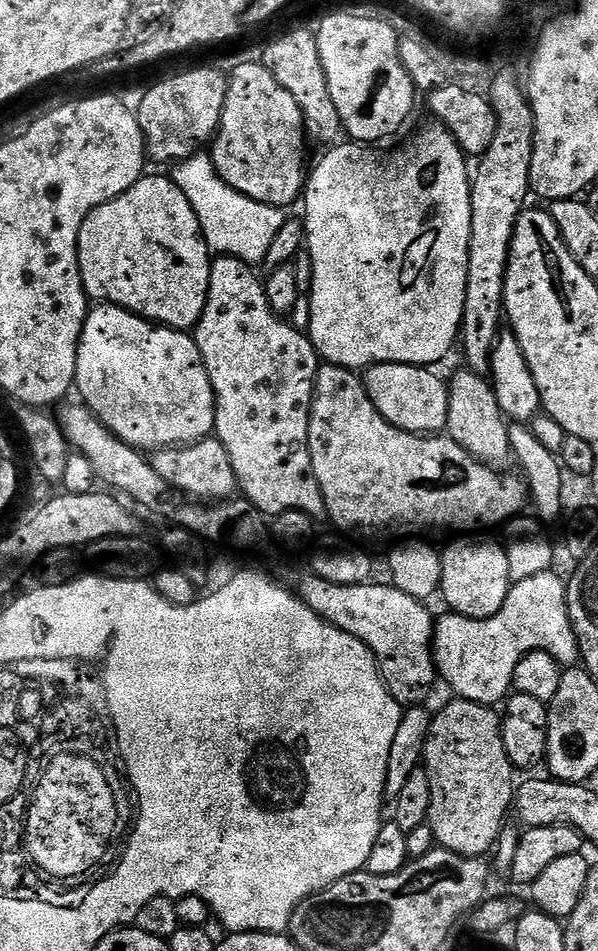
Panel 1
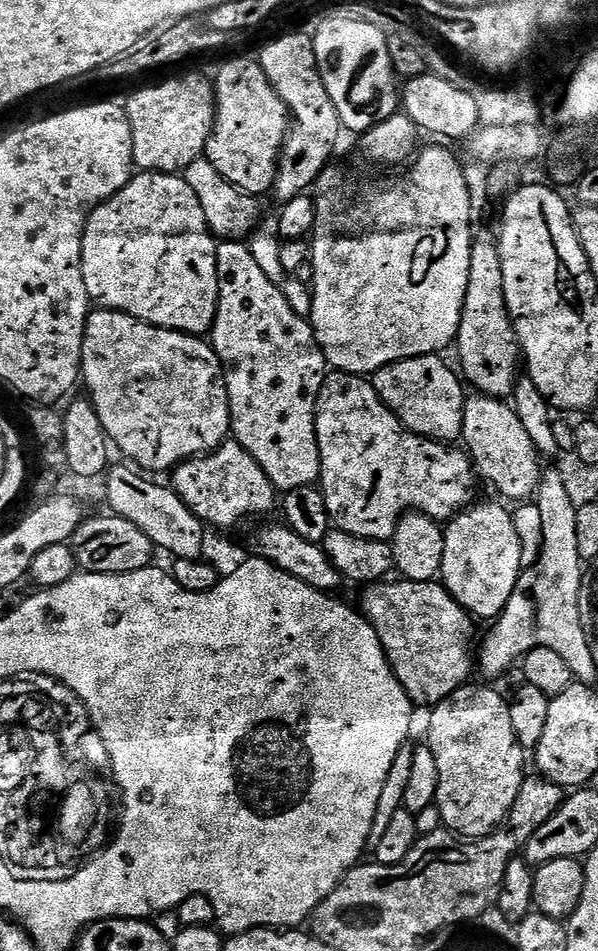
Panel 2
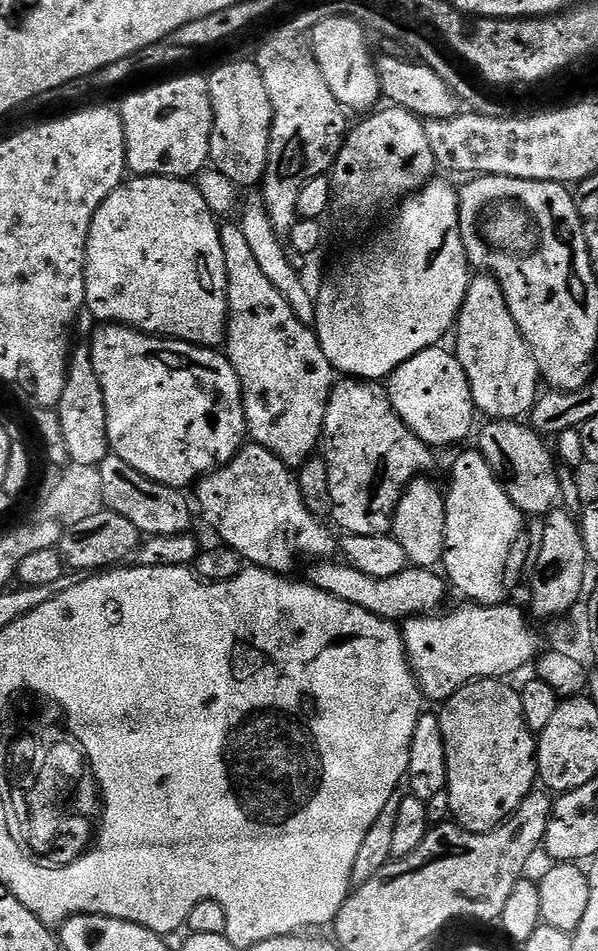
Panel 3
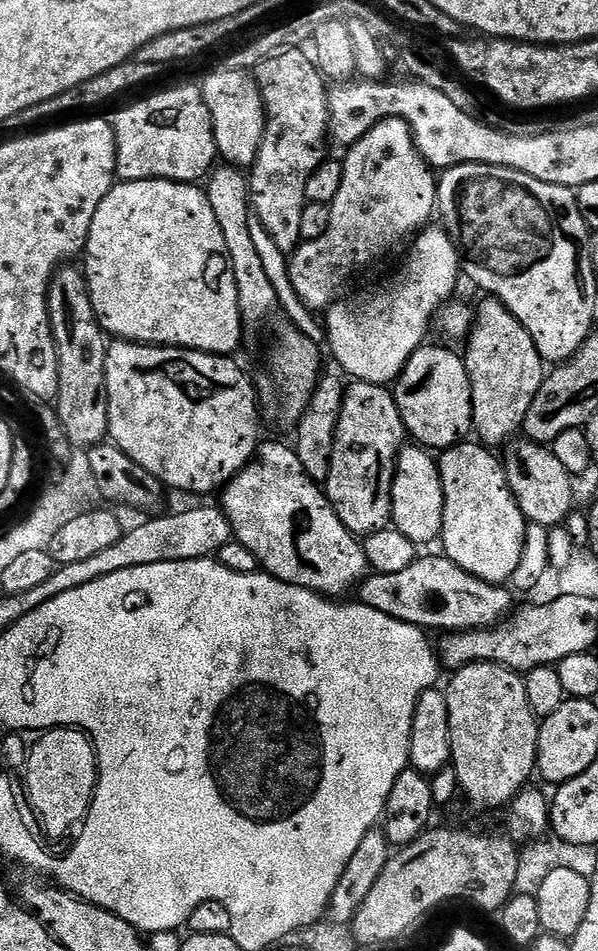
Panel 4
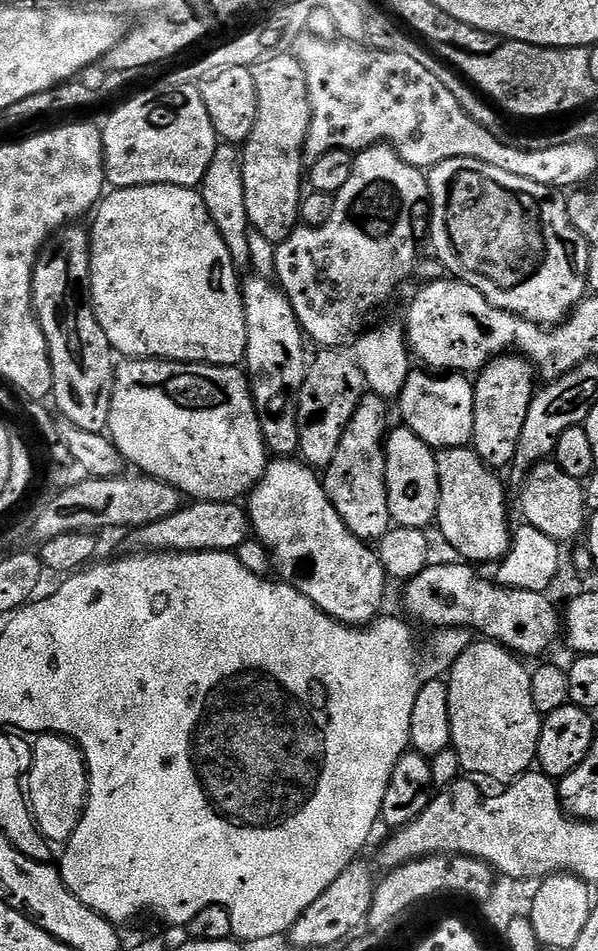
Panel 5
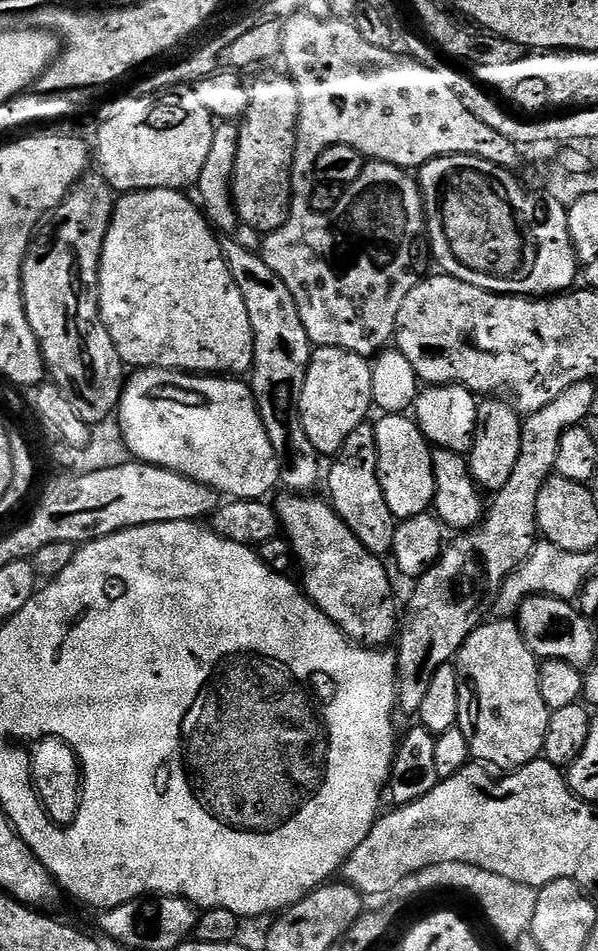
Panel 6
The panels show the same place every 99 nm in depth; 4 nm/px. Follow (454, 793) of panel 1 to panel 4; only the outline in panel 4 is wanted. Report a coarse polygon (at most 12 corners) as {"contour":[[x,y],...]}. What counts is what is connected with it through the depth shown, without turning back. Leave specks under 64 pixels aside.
{"contour":[[468,664],[446,687],[460,792],[511,805],[537,771],[524,676]]}

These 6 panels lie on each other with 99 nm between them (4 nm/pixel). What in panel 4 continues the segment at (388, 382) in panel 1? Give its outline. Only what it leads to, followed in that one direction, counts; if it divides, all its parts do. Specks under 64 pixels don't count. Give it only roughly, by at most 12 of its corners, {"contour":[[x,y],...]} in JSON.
{"contour":[[421,346],[394,384],[407,435],[428,450],[473,431],[463,355]]}

